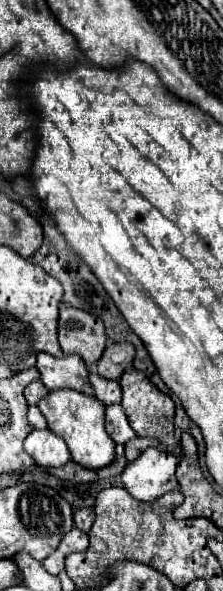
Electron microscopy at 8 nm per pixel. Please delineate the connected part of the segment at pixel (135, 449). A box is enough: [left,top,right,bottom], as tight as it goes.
[124,437,162,461]

